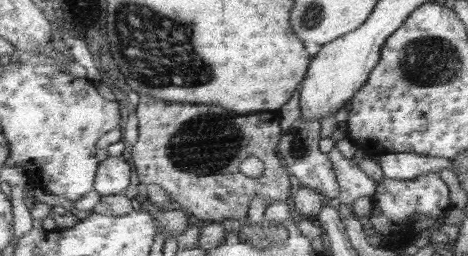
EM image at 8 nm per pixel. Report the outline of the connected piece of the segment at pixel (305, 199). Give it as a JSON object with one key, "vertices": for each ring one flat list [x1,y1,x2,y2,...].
{"vertices":[[296,184,291,197,291,210,297,217,315,219,324,206,330,206,337,210,341,205,339,197,326,199,322,193,301,184]]}

